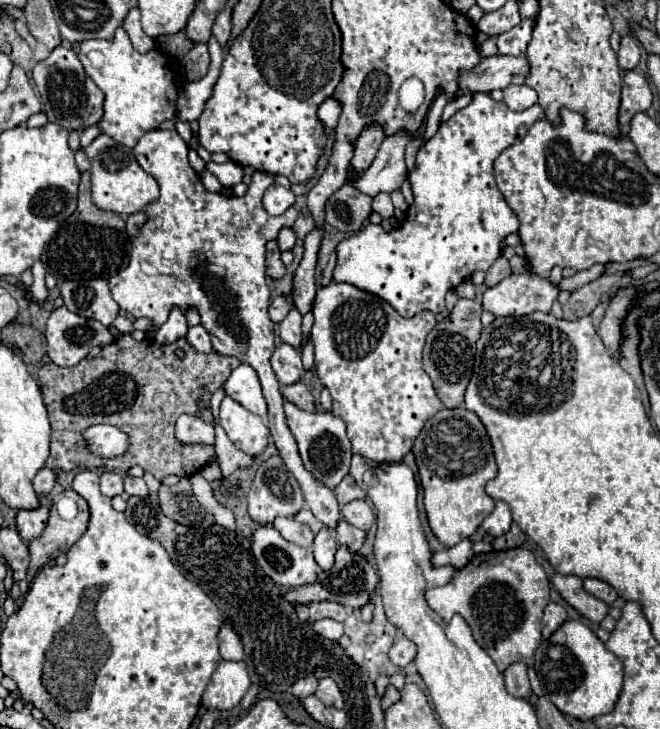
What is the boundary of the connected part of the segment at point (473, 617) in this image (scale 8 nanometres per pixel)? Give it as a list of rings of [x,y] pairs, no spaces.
[[[522,547],[492,551],[476,555],[450,583],[430,589],[426,601],[442,619],[452,619],[452,615],[460,613],[474,627],[476,643],[490,651],[496,667],[504,671],[516,661],[534,661],[534,651],[542,641],[542,611],[550,603],[550,581],[532,551]]]

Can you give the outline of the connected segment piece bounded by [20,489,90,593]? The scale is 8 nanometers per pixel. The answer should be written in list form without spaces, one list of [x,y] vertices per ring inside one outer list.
[[[72,489],[60,493],[62,497],[72,497],[78,505],[78,515],[70,521],[62,519],[56,511],[56,505],[52,505],[50,509],[50,519],[48,519],[48,525],[44,529],[44,533],[34,539],[34,543],[30,543],[30,569],[28,569],[28,575],[24,581],[20,581],[20,589],[22,593],[28,591],[32,579],[36,577],[36,573],[48,565],[56,555],[58,551],[60,553],[66,553],[80,537],[82,533],[88,529],[88,519],[90,519],[90,509],[88,509],[88,503]]]

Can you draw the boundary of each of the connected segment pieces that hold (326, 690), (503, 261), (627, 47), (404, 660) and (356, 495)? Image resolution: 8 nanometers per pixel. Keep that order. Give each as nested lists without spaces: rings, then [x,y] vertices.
[[[330,677],[320,679],[320,685],[318,685],[318,689],[316,689],[314,695],[316,695],[322,703],[326,703],[328,707],[338,707],[338,709],[342,709],[342,705],[344,705],[342,693],[340,693],[336,681],[330,679]]]
[[[500,255],[500,257],[490,265],[490,269],[486,271],[486,281],[484,281],[484,285],[486,285],[486,287],[492,287],[492,285],[500,283],[502,279],[506,279],[510,273],[512,273],[512,269],[510,269],[510,265],[508,265],[508,259],[506,259],[504,255]]]
[[[626,35],[622,37],[622,43],[620,43],[620,51],[618,51],[618,61],[620,61],[620,67],[624,71],[628,69],[634,69],[638,65],[638,59],[640,59],[640,49],[638,49],[638,43],[632,35]]]
[[[406,637],[398,639],[390,649],[390,659],[398,667],[408,667],[414,661],[414,657],[416,657],[416,645]]]
[[[346,475],[342,479],[342,483],[334,489],[334,493],[336,493],[336,499],[338,499],[340,507],[354,501],[354,499],[364,499],[366,497],[366,493],[356,485],[356,481],[350,475]]]

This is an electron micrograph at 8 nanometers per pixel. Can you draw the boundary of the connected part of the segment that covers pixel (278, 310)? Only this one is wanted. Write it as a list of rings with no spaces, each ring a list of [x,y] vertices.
[[[278,295],[276,299],[272,299],[272,305],[270,305],[270,319],[274,323],[280,323],[290,311],[294,309],[294,301],[290,295]]]

